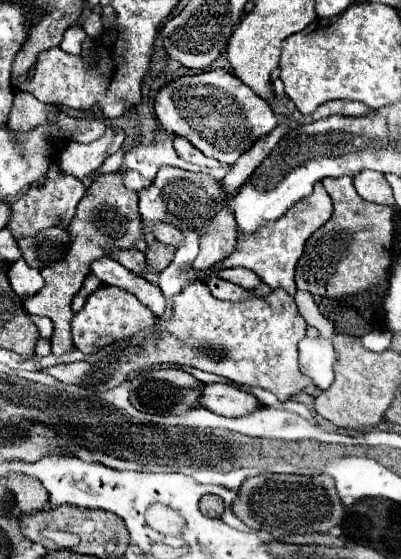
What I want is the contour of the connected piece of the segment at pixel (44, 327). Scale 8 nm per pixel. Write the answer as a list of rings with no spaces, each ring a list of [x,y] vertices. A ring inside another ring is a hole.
[[[29,314],[29,318],[37,324],[37,328],[39,328],[39,334],[43,336],[43,338],[51,338],[51,332],[53,332],[53,324],[51,324],[51,320],[49,318],[41,318],[41,316],[33,316],[33,314]]]

